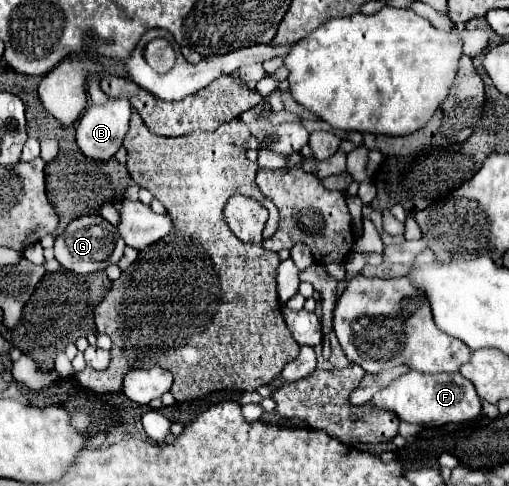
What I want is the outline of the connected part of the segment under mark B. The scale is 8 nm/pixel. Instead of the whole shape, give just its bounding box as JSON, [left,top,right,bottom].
[76,99,132,159]

